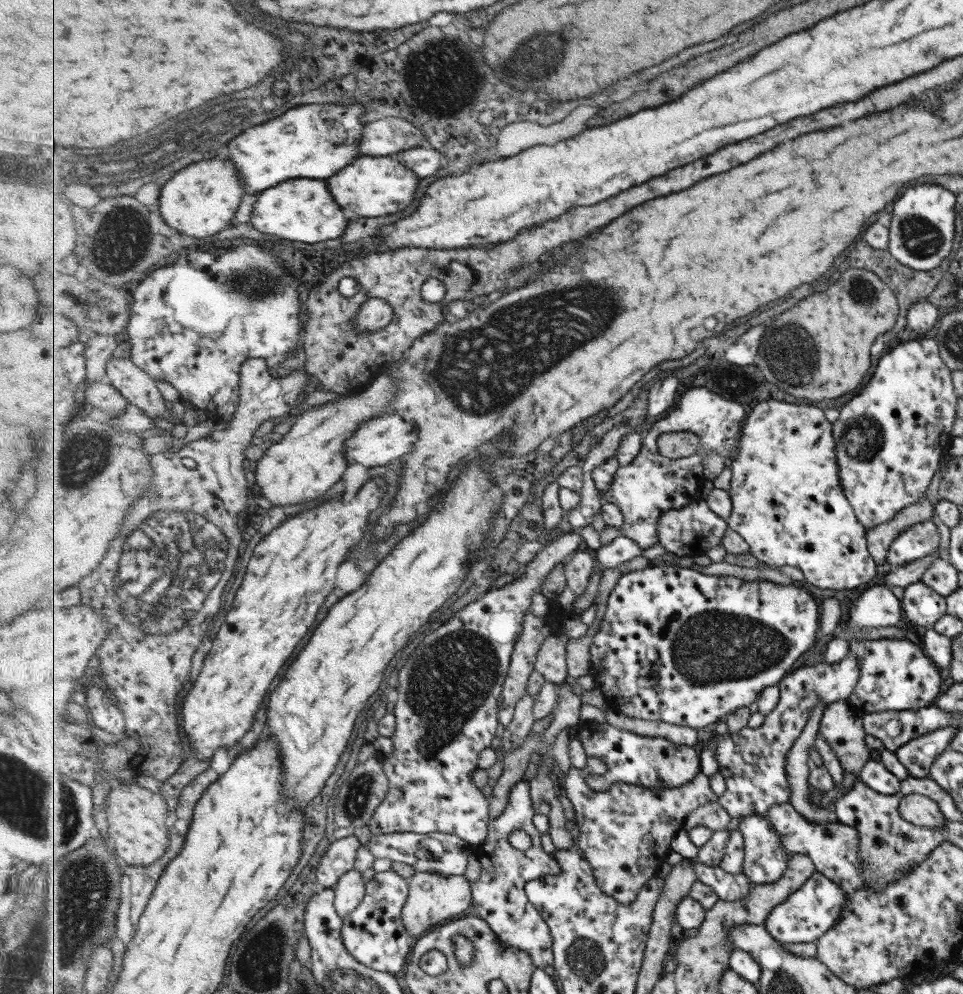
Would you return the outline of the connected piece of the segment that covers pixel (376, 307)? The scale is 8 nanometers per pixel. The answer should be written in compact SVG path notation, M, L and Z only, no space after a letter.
M372 298L361 307L354 327L361 334L369 330L378 331L393 320L394 314L394 308L384 298Z

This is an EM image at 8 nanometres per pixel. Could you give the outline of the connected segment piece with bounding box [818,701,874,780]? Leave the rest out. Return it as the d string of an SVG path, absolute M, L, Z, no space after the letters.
M845 701L828 704L822 712L822 717L818 724L818 732L821 733L825 742L834 750L842 772L852 774L857 780L866 760L874 757L874 753L869 751L866 744L864 744L867 734L865 729L862 728L862 720L859 713Z

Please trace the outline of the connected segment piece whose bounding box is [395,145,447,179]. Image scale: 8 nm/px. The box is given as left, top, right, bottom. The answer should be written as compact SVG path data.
M428 145L411 148L411 150L405 150L405 152L401 152L395 156L405 166L412 168L412 171L416 172L419 178L423 179L425 176L435 174L441 167L447 164L445 155Z

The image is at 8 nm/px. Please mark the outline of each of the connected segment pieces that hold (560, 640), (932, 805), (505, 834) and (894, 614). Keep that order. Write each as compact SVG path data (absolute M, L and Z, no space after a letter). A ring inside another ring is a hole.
M554 634L545 643L542 644L538 652L538 659L535 661L535 670L539 672L545 682L555 682L561 684L565 682L568 675L568 656L567 656L567 640L568 634Z
M913 793L900 800L898 804L900 817L907 823L927 828L938 828L944 824L944 816L940 813L936 802L926 796L917 796Z
M527 780L519 781L509 793L509 804L503 814L490 822L490 833L487 840L480 845L483 854L479 858L481 862L480 877L473 883L472 892L474 894L475 910L479 917L486 920L490 927L498 934L502 943L507 947L517 947L528 952L538 968L544 969L554 964L554 936L547 921L542 914L533 906L529 900L526 884L532 880L541 878L545 875L558 875L562 873L561 865L554 855L549 855L541 846L541 831L536 824L533 824L535 808L531 802L531 792ZM526 830L533 837L533 846L525 852L517 849L510 843L510 836L515 831Z
M875 584L852 602L845 627L851 630L895 627L901 614L900 600L885 585Z

